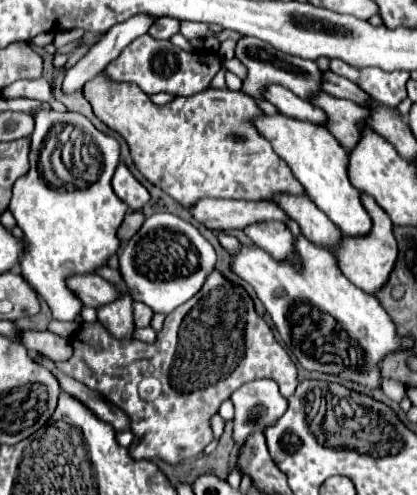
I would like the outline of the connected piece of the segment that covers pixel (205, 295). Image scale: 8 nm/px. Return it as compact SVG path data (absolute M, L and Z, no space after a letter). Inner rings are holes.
M216 270L206 278L202 290L194 298L166 316L154 344L146 344L140 340L114 340L114 336L110 336L110 332L106 332L106 328L102 328L98 320L90 324L82 322L78 332L70 338L70 344L74 348L74 354L70 360L60 362L58 368L64 374L86 384L90 390L100 392L108 402L128 414L130 430L134 434L128 452L134 460L160 458L168 464L180 464L186 458L198 456L212 440L210 416L218 412L222 400L226 400L236 388L250 380L276 380L284 398L288 398L299 384L297 368L292 358L280 346L280 342L276 342L270 326L256 314L250 296L242 288L230 284ZM146 376L154 376L162 382L162 394L154 402L144 402L138 396L138 384Z

